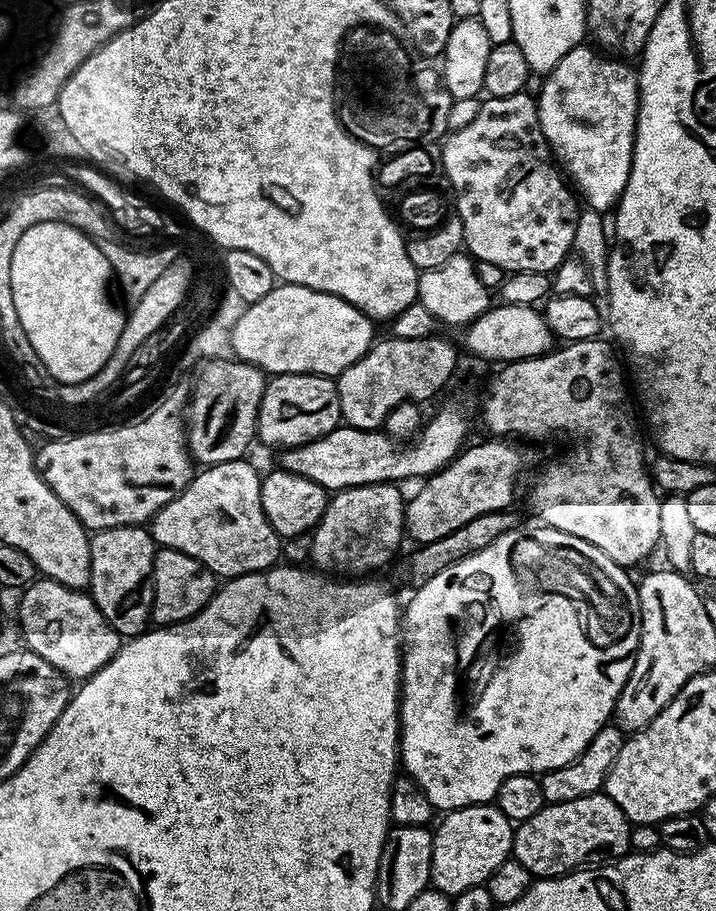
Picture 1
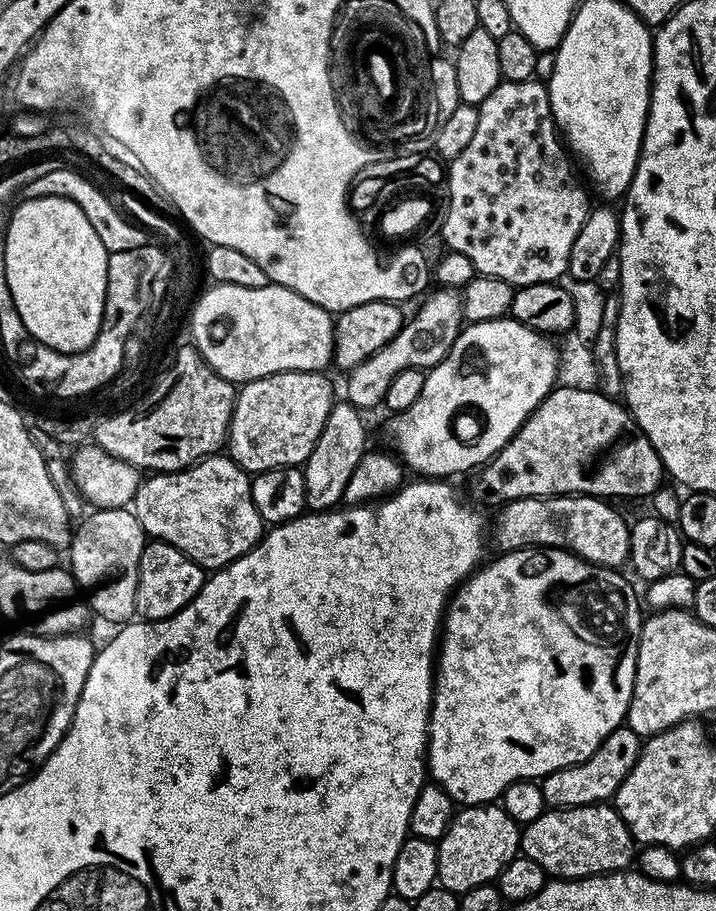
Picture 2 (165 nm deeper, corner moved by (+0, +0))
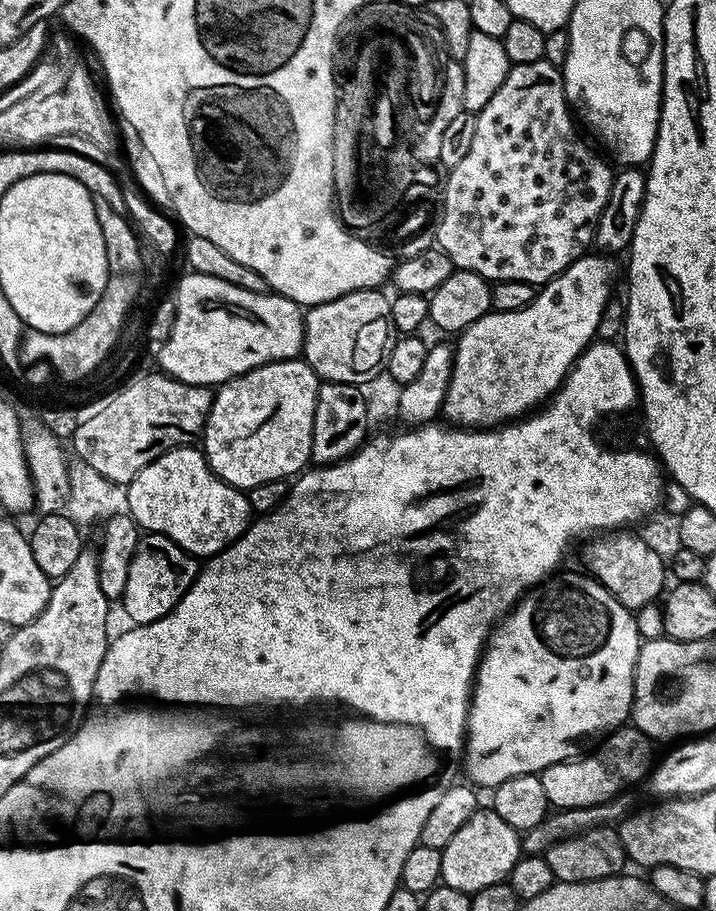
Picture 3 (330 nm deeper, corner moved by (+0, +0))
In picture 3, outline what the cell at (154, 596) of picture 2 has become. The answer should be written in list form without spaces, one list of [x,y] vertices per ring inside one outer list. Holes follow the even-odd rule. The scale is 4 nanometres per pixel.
[[[141,535],[130,562],[130,575],[126,578],[126,590],[122,597],[124,612],[132,619],[129,621],[133,625],[149,624],[165,616],[195,582],[197,571],[197,557],[182,550],[170,537]]]

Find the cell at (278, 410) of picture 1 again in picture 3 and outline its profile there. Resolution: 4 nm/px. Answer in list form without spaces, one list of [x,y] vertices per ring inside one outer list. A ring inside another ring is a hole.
[[[297,358],[295,360],[275,360],[269,364],[258,366],[249,372],[243,372],[242,375],[236,376],[232,380],[225,380],[223,384],[215,389],[212,397],[212,405],[210,406],[210,414],[206,418],[202,433],[202,441],[204,440],[204,444],[202,443],[202,451],[205,458],[208,460],[208,465],[213,474],[225,480],[230,486],[241,490],[247,490],[249,488],[262,486],[262,482],[274,482],[275,480],[287,481],[289,478],[295,477],[297,474],[305,471],[306,465],[312,459],[314,406],[316,405],[316,395],[318,394],[320,385],[321,381],[318,379],[316,372],[303,358]]]

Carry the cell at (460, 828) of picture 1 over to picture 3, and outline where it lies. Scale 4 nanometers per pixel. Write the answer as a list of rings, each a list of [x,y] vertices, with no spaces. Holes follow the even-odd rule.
[[[484,806],[474,814],[470,814],[468,821],[458,829],[458,834],[446,842],[446,846],[440,849],[442,854],[442,874],[441,881],[446,886],[454,890],[462,890],[469,894],[483,890],[486,886],[503,884],[508,879],[510,870],[514,862],[518,862],[522,855],[522,836],[515,828],[510,826],[503,818],[498,818],[498,814],[492,811],[491,807]]]

